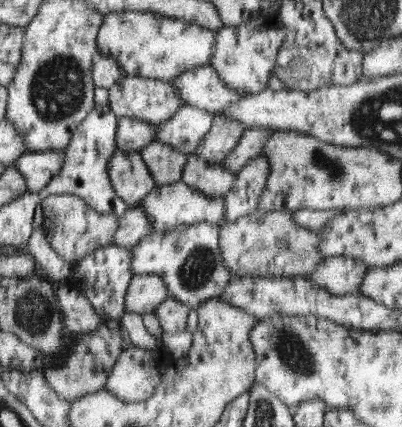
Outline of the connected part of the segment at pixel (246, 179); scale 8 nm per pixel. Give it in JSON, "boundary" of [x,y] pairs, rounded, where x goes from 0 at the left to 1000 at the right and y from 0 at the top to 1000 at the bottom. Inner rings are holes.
{"boundary":[[[657,365],[619,375],[587,410],[577,443],[555,464],[560,504],[557,518],[537,525],[542,534],[555,522],[585,520],[592,511],[642,489],[667,410],[672,410],[672,389]]]}

